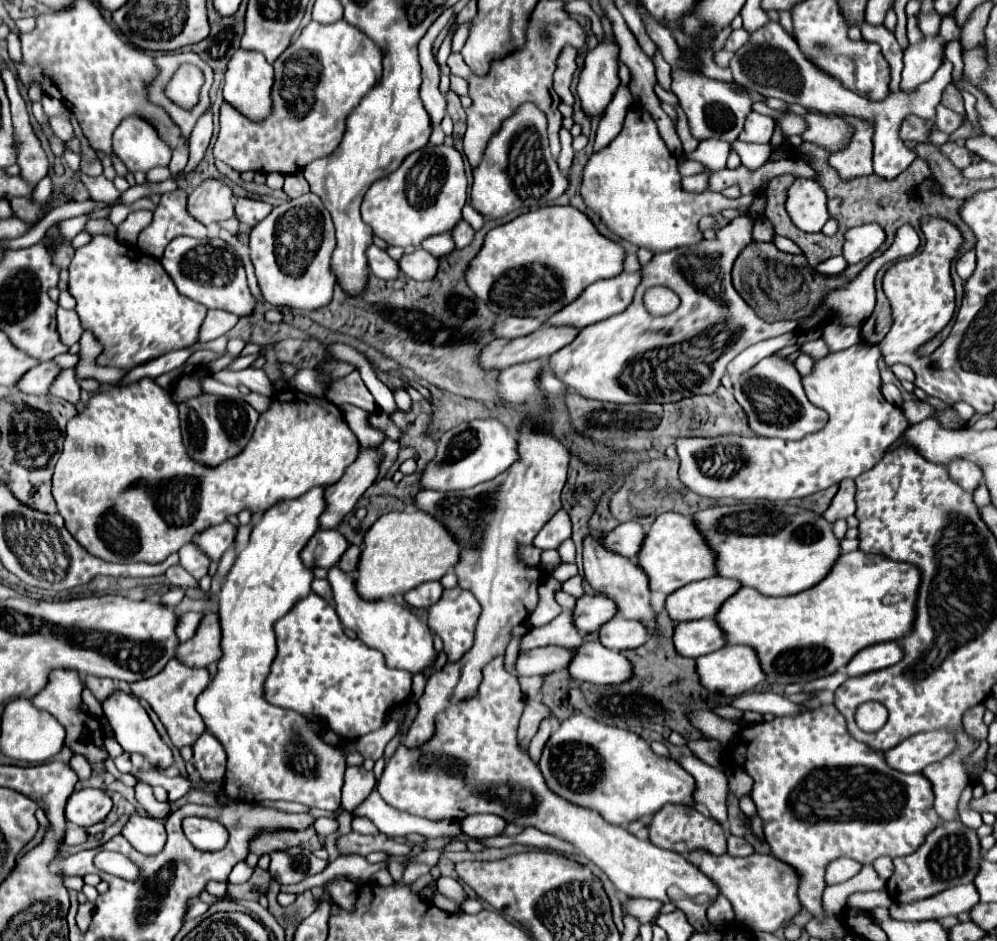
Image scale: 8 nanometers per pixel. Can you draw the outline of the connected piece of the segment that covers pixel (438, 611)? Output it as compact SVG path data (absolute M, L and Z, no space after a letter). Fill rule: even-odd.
M459 586L451 588L451 590L443 590L443 596L439 598L439 602L435 602L429 608L429 628L437 636L441 636L443 652L447 654L449 662L457 662L473 646L475 624L479 620L479 614L481 614L481 606L479 606L477 598Z

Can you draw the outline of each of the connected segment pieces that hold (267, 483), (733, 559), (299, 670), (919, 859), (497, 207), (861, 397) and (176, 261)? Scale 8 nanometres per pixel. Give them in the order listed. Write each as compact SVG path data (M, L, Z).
M143 378L129 386L115 384L105 392L97 392L87 408L67 422L63 452L53 474L53 496L69 534L89 554L107 562L153 564L177 552L195 532L225 522L229 514L239 514L241 510L265 512L275 502L301 496L313 486L335 484L357 454L359 440L335 404L289 388L273 396L271 408L259 416L253 438L239 456L217 468L205 468L185 454L179 412L167 390L151 378Z
M785 502L717 506L697 512L693 518L717 554L719 576L735 578L767 596L797 594L819 584L841 554L841 540L835 538L831 522Z
M313 592L299 600L275 626L277 656L265 682L271 704L291 708L303 716L321 716L343 738L359 738L383 726L385 714L403 704L411 694L411 674L387 668L379 650L351 640L327 600Z
M959 820L945 822L937 826L927 836L925 844L921 844L913 854L893 860L895 872L887 880L887 892L897 902L915 902L939 894L957 884L969 884L979 872L979 858L981 846L975 830L963 826Z
M523 104L509 120L503 122L501 130L491 138L481 164L475 168L471 186L471 206L485 218L501 218L525 204L527 208L541 208L545 206L545 202L557 200L565 192L565 188L567 188L567 176L559 172L557 160L549 152L545 114L537 110L533 104Z
M855 344L815 362L813 374L803 378L803 388L807 398L827 412L829 420L823 430L799 442L759 436L679 438L675 442L681 462L679 480L695 494L709 498L791 500L871 470L909 424L903 410L899 412L879 392L879 358L877 346Z
M179 236L175 240L169 242L169 246L165 248L165 254L161 258L163 268L167 270L167 274L171 276L171 280L175 282L175 288L207 306L207 308L219 308L225 312L231 312L235 316L249 316L253 314L257 300L253 298L249 286L247 286L247 278L245 278L245 268L241 258L237 256L237 252L231 248L231 244L215 238L187 238L187 236Z

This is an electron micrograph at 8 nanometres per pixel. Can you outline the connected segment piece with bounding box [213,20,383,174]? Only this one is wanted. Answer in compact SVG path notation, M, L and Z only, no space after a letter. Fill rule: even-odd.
M337 20L333 24L319 24L319 22L311 22L309 26L305 26L301 30L301 36L275 60L275 84L273 84L273 114L261 122L261 124L255 124L251 120L247 120L243 114L235 112L233 106L229 106L227 102L221 106L221 130L219 130L219 136L217 136L217 142L215 142L215 148L213 148L213 154L215 154L215 160L221 160L225 162L227 166L231 166L233 170L237 172L263 172L263 174L269 174L269 172L279 172L279 174L297 174L299 170L303 170L309 162L317 160L317 158L323 158L323 156L329 156L343 140L343 134L345 134L345 122L347 122L347 116L349 112L361 102L361 98L381 80L381 70L383 70L383 52L381 48L371 40L367 38L367 34L363 34L359 28L351 26L349 22L345 20Z

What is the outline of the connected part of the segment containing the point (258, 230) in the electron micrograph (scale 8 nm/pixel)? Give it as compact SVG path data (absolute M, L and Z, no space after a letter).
M305 194L301 198L287 200L281 206L273 208L273 212L251 230L249 248L251 248L251 262L255 266L257 284L261 288L261 296L265 302L277 308L287 306L297 310L317 310L331 302L335 276L329 270L329 260L335 248L335 230L329 212L315 194Z

